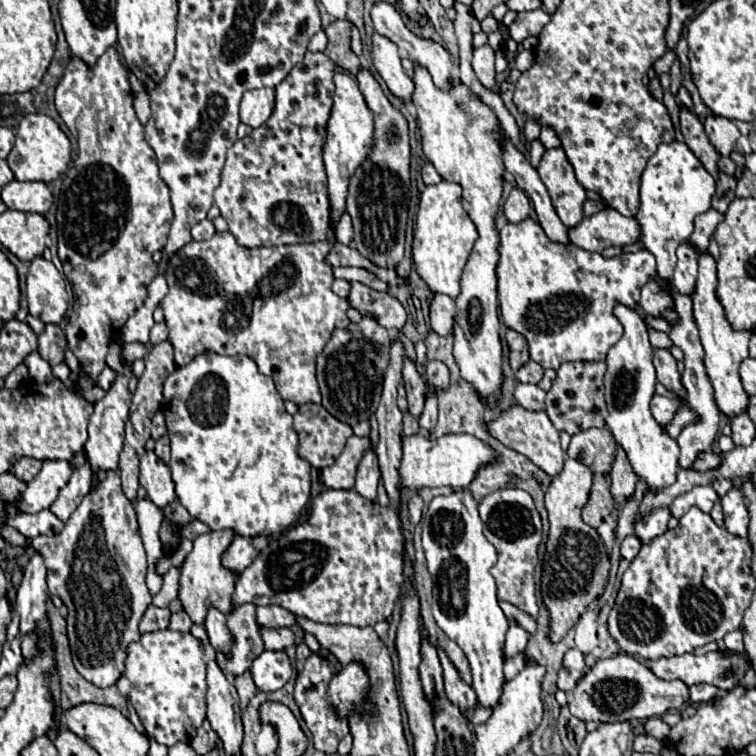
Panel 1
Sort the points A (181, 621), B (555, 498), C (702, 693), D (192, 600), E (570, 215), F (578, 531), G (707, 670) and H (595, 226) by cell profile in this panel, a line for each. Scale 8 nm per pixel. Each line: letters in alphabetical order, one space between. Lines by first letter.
A
B F
C
D
E
G
H

